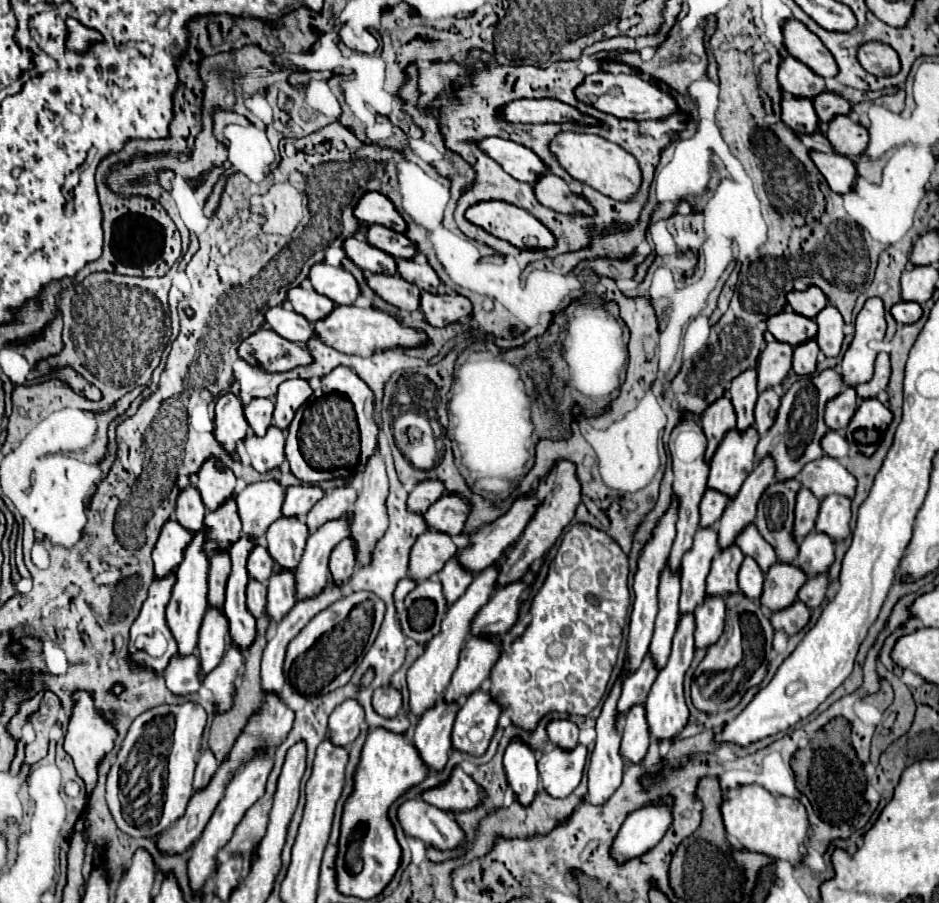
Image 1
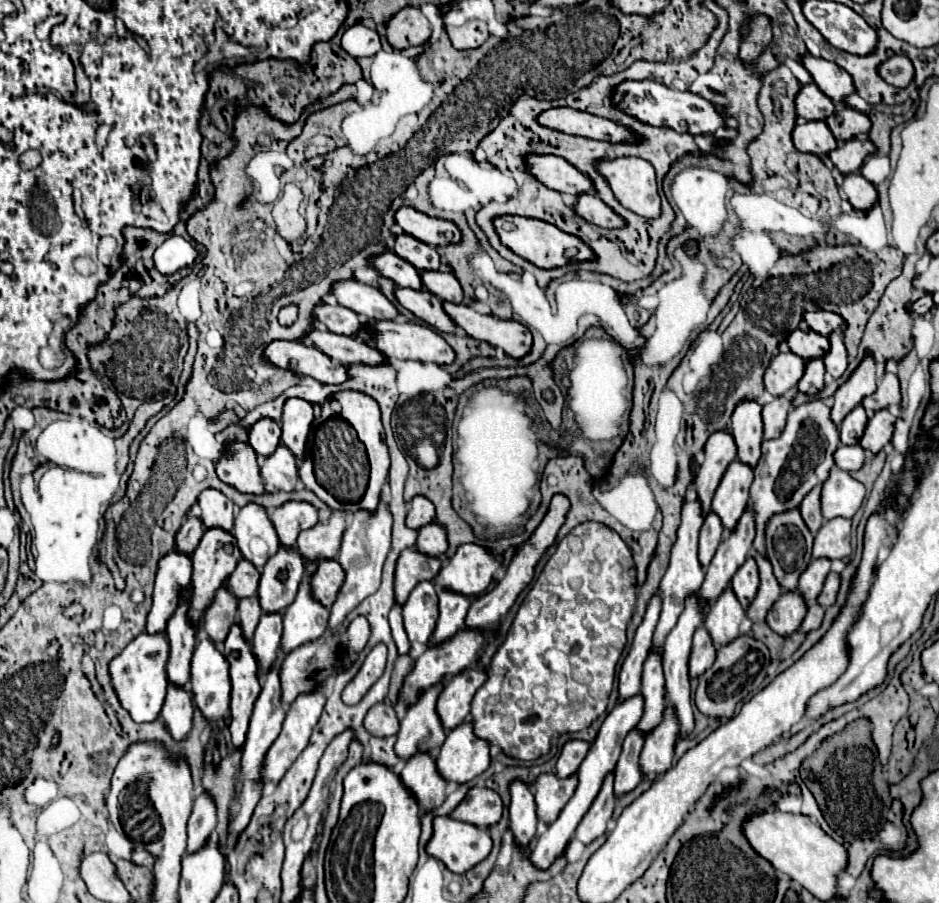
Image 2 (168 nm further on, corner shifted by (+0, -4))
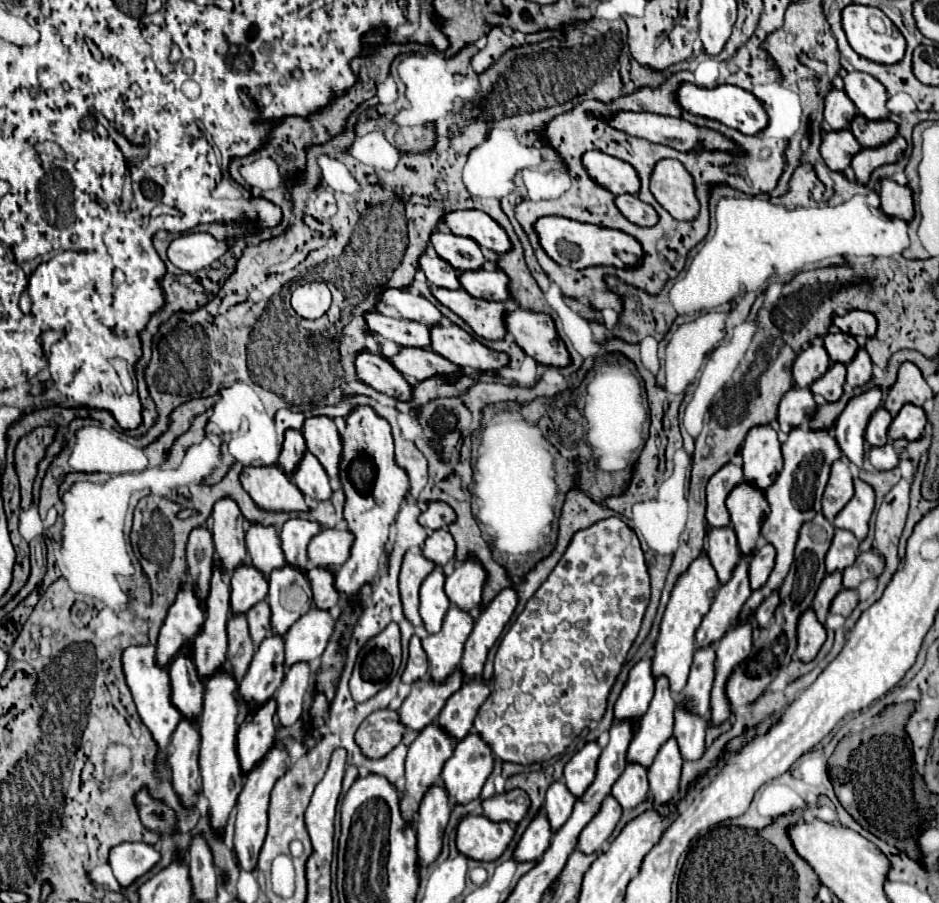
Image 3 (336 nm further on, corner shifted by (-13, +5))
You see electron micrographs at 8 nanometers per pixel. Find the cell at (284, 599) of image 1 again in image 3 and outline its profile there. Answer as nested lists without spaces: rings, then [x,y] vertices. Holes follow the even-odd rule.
[[[273,633],[257,647],[249,671],[239,683],[239,699],[247,709],[247,703],[263,703],[279,689],[285,675],[283,637]]]

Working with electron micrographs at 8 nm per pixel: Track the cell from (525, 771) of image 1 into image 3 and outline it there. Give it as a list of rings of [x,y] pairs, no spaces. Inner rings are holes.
[[[539,811],[527,825],[521,841],[517,843],[515,859],[517,861],[537,861],[543,855],[543,851],[549,847],[551,835],[553,831],[551,831],[547,815]]]

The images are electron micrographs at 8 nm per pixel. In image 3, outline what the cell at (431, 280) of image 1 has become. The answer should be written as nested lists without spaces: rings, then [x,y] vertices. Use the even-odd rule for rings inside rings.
[[[485,269],[461,271],[459,283],[469,295],[473,295],[477,299],[485,299],[485,301],[509,299],[507,275],[503,275],[503,271],[499,271],[499,269],[495,269],[495,271],[485,271]]]

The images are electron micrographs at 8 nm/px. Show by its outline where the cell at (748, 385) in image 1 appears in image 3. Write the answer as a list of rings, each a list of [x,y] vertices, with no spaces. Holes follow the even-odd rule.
[[[769,423],[751,427],[741,449],[741,457],[745,481],[753,481],[759,489],[769,487],[783,467],[783,455],[775,427]]]

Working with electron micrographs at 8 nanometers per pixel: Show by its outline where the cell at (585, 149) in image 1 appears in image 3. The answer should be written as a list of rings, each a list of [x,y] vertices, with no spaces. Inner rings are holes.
[[[661,159],[655,163],[649,189],[657,203],[675,219],[691,221],[699,213],[693,179],[677,159]]]

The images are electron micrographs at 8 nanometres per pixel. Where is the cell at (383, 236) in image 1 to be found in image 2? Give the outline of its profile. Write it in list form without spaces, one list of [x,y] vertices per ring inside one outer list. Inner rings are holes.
[[[410,234],[396,236],[394,252],[400,258],[408,260],[420,272],[422,270],[438,270],[440,268],[440,252],[438,252],[438,248],[430,246],[430,244],[422,244],[420,240],[416,240]]]

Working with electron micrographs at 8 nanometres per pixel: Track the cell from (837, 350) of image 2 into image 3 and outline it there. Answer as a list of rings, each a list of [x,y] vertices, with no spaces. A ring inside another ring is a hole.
[[[861,347],[851,359],[851,363],[847,363],[847,383],[851,387],[859,387],[865,385],[869,379],[871,379],[871,359],[867,351]]]

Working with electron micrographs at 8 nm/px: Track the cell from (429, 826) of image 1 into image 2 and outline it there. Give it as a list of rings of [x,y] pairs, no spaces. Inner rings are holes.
[[[438,816],[434,818],[434,836],[426,850],[452,872],[464,874],[490,854],[492,838],[484,828],[452,820],[450,816]]]

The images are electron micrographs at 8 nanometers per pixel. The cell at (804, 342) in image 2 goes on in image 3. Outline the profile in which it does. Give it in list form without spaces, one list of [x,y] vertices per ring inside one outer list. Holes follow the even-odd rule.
[[[841,331],[823,335],[823,345],[825,345],[825,351],[829,353],[829,357],[839,363],[849,363],[853,359],[855,351],[859,349],[855,339],[847,333],[841,333]]]

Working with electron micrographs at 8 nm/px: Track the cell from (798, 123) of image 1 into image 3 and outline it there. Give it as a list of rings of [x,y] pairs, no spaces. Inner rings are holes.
[[[841,129],[841,131],[827,131],[823,135],[819,153],[833,171],[845,171],[845,167],[851,163],[851,155],[855,155],[855,151],[859,149],[861,145],[853,137],[853,133],[849,129]]]

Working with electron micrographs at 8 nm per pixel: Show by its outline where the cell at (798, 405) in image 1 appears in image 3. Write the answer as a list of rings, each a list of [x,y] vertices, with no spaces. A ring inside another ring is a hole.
[[[795,427],[789,435],[787,441],[781,445],[783,449],[783,469],[779,473],[779,477],[765,489],[767,501],[771,505],[771,511],[761,527],[761,535],[767,539],[767,543],[771,543],[777,549],[777,557],[775,557],[775,567],[771,571],[769,581],[759,589],[753,591],[751,597],[747,599],[743,611],[741,611],[741,619],[745,619],[745,615],[753,613],[757,609],[757,605],[773,591],[779,589],[791,563],[793,563],[793,549],[795,549],[795,539],[799,535],[799,527],[813,519],[819,511],[821,511],[821,495],[823,489],[827,485],[829,479],[829,471],[833,461],[841,459],[841,449],[837,445],[835,433],[833,429],[825,427],[825,429],[809,429],[809,427]]]

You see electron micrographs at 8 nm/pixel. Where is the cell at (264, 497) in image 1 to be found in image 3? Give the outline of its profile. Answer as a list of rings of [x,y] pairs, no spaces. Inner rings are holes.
[[[251,523],[245,535],[247,549],[251,553],[251,563],[269,575],[275,567],[283,567],[285,553],[281,549],[281,537],[275,525]]]

